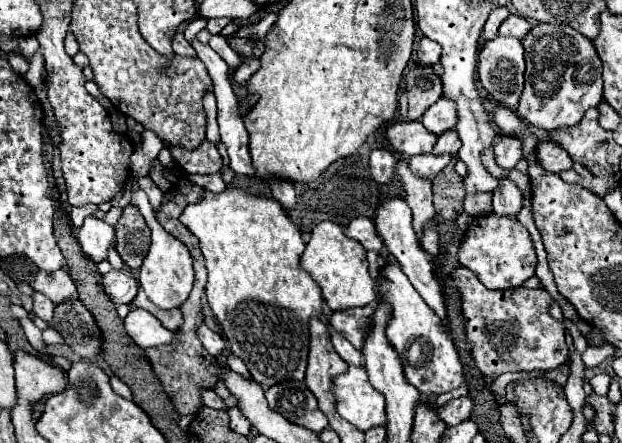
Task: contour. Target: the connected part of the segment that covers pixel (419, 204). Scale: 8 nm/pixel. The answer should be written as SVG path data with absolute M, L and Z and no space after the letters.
M400 157L396 165L396 175L404 189L402 197L404 201L408 201L408 207L412 209L412 215L414 215L414 231L422 235L422 225L436 215L432 205L432 183L430 179L418 177L410 171L408 157Z

